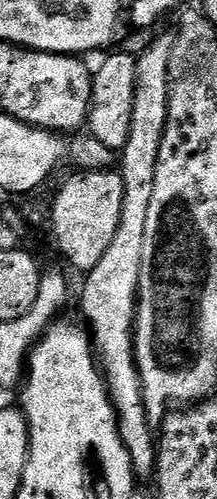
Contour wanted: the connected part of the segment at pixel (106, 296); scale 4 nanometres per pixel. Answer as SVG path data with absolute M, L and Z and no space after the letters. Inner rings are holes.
M173 34L162 35L156 38L150 44L143 54L140 53L137 56L138 63L136 75L136 91L133 97L132 124L129 128L128 141L126 141L125 146L121 149L118 157L118 172L120 174L124 189L124 195L121 201L121 219L117 227L116 235L113 236L112 243L109 244L107 251L105 251L103 258L100 259L100 262L98 262L96 267L90 269L85 274L86 279L82 287L82 313L84 316L86 316L87 322L85 321L85 324L88 326L88 336L93 344L94 352L96 354L96 360L100 366L100 372L106 382L106 392L109 393L110 395L110 402L114 404L114 413L118 417L118 434L120 435L120 439L124 443L124 447L126 448L126 450L128 451L128 455L130 456L130 463L134 468L135 478L138 479L142 479L142 477L153 478L155 476L156 441L155 438L152 436L152 433L150 437L150 432L152 432L152 426L150 422L147 421L146 419L146 408L144 407L144 399L142 398L142 384L140 383L140 375L138 374L138 364L136 363L136 359L134 358L134 310L137 308L138 303L140 256L144 239L144 224L148 215L148 206L151 203L152 199L152 184L155 182L155 167L156 159L159 157L160 139L163 138L163 131L166 129L167 123L167 103L170 100L170 87L169 87L170 76L168 75L168 67L170 66L171 51L172 47L174 46L174 38L175 36Z

